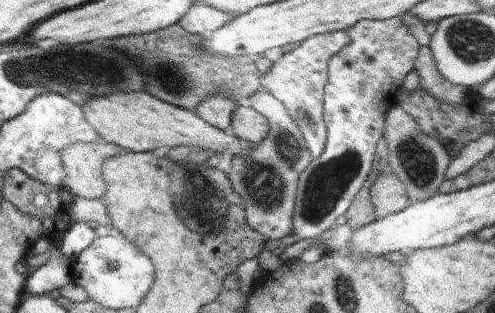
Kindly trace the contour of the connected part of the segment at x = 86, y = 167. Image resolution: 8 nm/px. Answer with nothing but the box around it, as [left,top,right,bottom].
[62,141,120,199]

